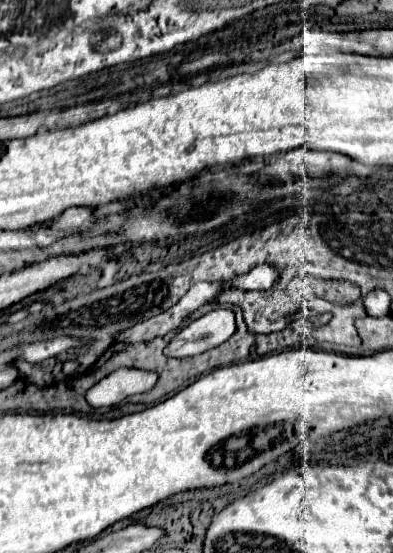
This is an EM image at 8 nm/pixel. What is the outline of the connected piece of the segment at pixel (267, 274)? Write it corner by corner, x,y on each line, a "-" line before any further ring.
263,263
259,267
253,267
249,273
243,273
227,281
227,289
235,287
241,291
267,291
277,283
277,279
279,279
279,269
275,269
269,263

